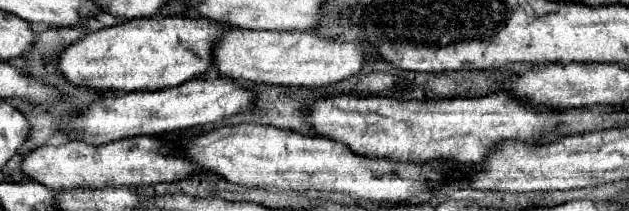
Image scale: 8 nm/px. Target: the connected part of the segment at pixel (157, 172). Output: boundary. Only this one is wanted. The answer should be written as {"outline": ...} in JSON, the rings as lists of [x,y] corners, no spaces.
{"outline":[[[153,136],[123,138],[109,144],[93,146],[83,140],[71,140],[61,146],[41,146],[27,154],[23,162],[23,172],[47,188],[67,190],[67,188],[147,188],[161,182],[179,182],[189,174],[197,172],[179,146],[167,144]]]}

